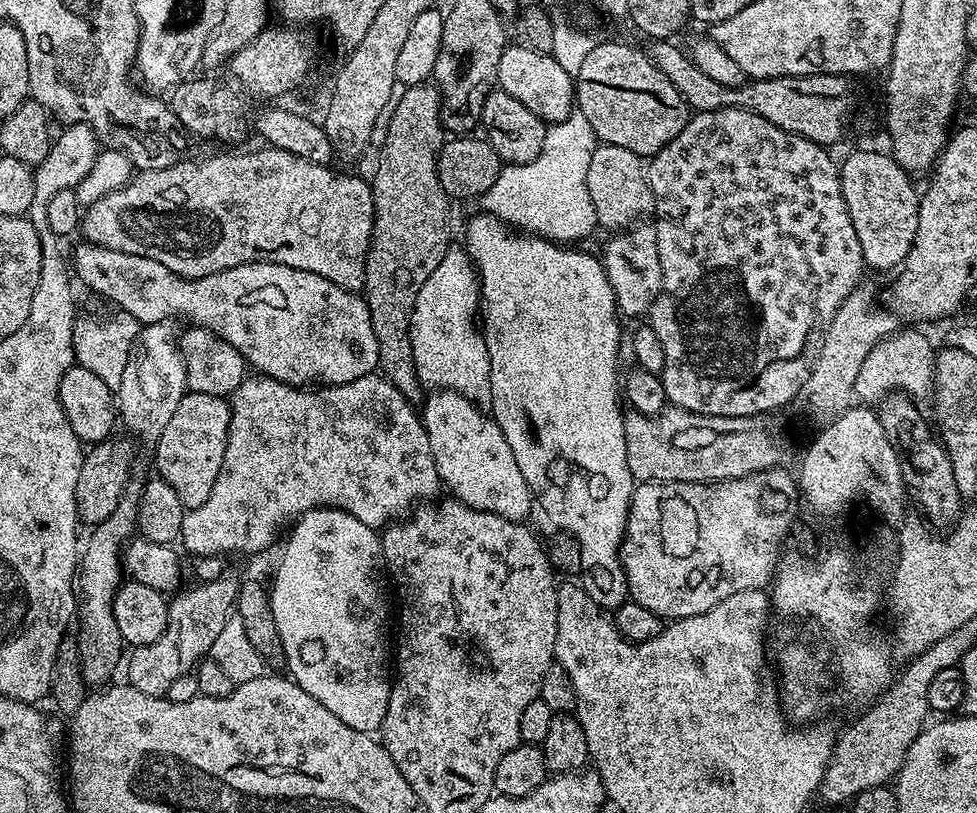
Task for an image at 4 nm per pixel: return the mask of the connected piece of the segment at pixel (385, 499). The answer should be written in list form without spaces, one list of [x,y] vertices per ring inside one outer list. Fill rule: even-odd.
[[[248,374],[245,375],[243,382],[233,390],[230,397],[230,407],[232,413],[228,427],[226,454],[220,473],[214,482],[214,490],[210,490],[210,498],[206,498],[206,502],[202,502],[202,506],[187,509],[182,518],[178,540],[179,543],[184,543],[186,551],[192,552],[193,557],[227,557],[228,552],[260,552],[275,542],[276,535],[279,534],[280,527],[284,523],[287,525],[289,521],[299,520],[311,508],[341,508],[346,514],[354,514],[354,518],[358,518],[358,522],[366,522],[366,526],[380,530],[411,512],[417,502],[431,501],[437,495],[435,492],[441,491],[440,475],[434,466],[434,454],[430,450],[430,438],[424,429],[421,413],[410,401],[402,398],[402,394],[398,394],[398,390],[383,374],[363,376],[362,378],[354,378],[354,382],[327,386],[283,384],[269,376]]]

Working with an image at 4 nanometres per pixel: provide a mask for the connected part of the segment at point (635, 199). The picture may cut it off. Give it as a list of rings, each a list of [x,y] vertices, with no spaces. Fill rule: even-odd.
[[[597,143],[590,158],[590,170],[586,170],[586,186],[590,186],[590,198],[594,198],[594,214],[601,229],[623,230],[643,221],[653,211],[652,191],[648,185],[645,165],[641,157],[630,150],[613,144]]]

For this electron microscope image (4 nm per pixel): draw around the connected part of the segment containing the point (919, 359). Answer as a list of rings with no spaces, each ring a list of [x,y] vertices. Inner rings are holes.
[[[908,326],[903,330],[897,330],[890,336],[877,342],[874,350],[866,354],[866,362],[862,362],[862,370],[858,370],[856,379],[857,401],[868,406],[879,405],[880,401],[889,394],[907,394],[912,398],[921,398],[933,391],[934,377],[936,375],[937,349],[920,332],[915,332],[915,327]]]

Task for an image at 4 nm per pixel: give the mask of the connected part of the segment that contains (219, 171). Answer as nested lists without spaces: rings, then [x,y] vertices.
[[[260,146],[257,152],[236,152],[233,156],[208,156],[205,160],[180,160],[177,164],[169,162],[163,168],[140,170],[118,190],[87,205],[82,216],[83,239],[87,243],[96,245],[97,248],[122,250],[122,254],[138,254],[142,258],[154,258],[154,262],[162,262],[162,266],[166,266],[171,272],[176,272],[179,276],[187,276],[190,280],[197,280],[243,264],[281,264],[290,266],[294,270],[313,272],[342,286],[347,292],[359,293],[364,287],[366,258],[372,241],[374,194],[371,183],[365,177],[363,180],[360,176],[343,176],[334,169],[335,167],[326,164],[315,164],[306,158],[298,158],[298,154],[290,154],[286,150]]]

